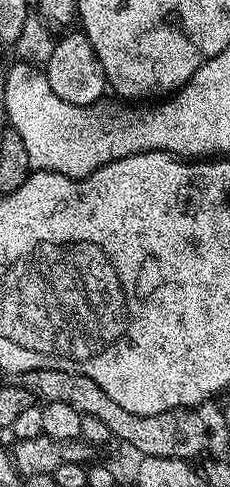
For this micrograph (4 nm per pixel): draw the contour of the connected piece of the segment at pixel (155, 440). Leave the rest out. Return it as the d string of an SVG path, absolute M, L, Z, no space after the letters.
M39 368L33 372L22 372L18 376L19 383L29 389L37 398L44 402L66 402L74 406L81 416L90 415L104 422L113 437L118 441L125 440L141 457L157 456L158 458L178 458L191 461L208 444L208 424L199 416L199 411L190 408L175 408L162 414L139 416L132 414L123 406L118 406L94 382L94 378L86 378L82 374L74 374L66 370L50 370Z

